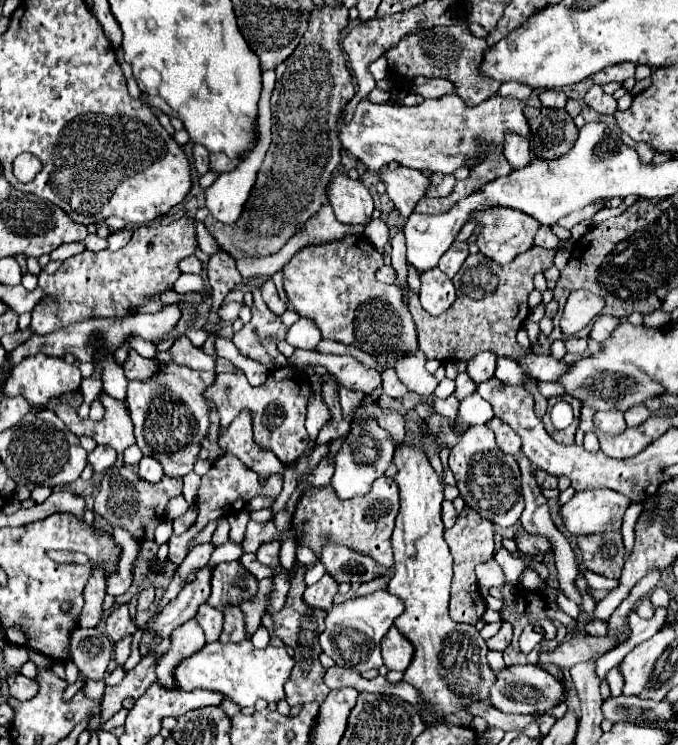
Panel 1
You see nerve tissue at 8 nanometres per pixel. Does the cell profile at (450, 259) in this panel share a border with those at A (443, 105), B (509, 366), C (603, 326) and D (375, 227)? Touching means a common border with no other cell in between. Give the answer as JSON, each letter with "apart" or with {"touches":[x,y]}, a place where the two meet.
{"A":"apart","B":"apart","C":"apart","D":"apart"}

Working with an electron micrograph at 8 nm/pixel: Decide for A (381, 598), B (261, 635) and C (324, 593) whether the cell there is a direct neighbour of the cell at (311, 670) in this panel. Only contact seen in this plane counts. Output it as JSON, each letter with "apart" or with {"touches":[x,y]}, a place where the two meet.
{"A":{"touches":[321,632]},"B":{"touches":[267,629]},"C":{"touches":[310,605]}}

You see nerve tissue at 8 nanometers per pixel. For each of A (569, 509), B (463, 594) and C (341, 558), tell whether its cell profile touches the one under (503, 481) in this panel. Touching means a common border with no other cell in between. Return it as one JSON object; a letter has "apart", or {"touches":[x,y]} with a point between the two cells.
{"A":"apart","B":{"touches":[479,514]},"C":"apart"}

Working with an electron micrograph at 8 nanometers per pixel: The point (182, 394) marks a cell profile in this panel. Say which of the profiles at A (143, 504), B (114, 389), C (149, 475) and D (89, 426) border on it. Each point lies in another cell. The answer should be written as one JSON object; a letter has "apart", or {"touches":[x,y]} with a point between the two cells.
{"A":{"touches":[172,476]},"B":{"touches":[126,390]},"C":{"touches":[157,461]},"D":{"touches":[131,420]}}

